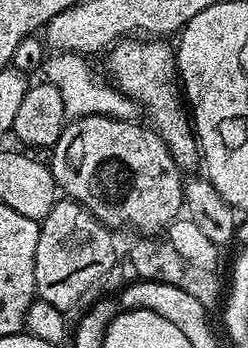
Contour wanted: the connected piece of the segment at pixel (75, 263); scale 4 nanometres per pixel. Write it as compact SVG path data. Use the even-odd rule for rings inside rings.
M57 199L51 211L40 222L39 243L35 247L35 287L37 297L55 309L69 311L76 306L80 297L98 274L105 273L110 265L117 265L117 249L113 246L114 234L85 210L77 201Z

